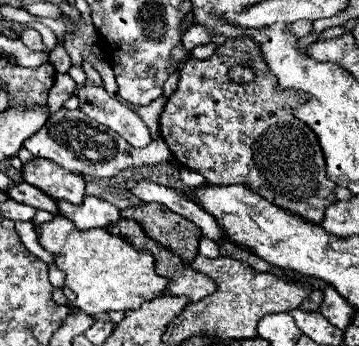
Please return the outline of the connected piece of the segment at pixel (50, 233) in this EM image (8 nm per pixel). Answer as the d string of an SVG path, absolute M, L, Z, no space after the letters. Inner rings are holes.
M55 216L37 228L39 244L53 254L55 264L67 276L67 288L75 292L75 306L87 314L111 310L135 310L143 302L161 296L169 284L167 278L155 274L155 258L151 252L137 250L125 238L113 236L105 228L77 230L71 220Z

